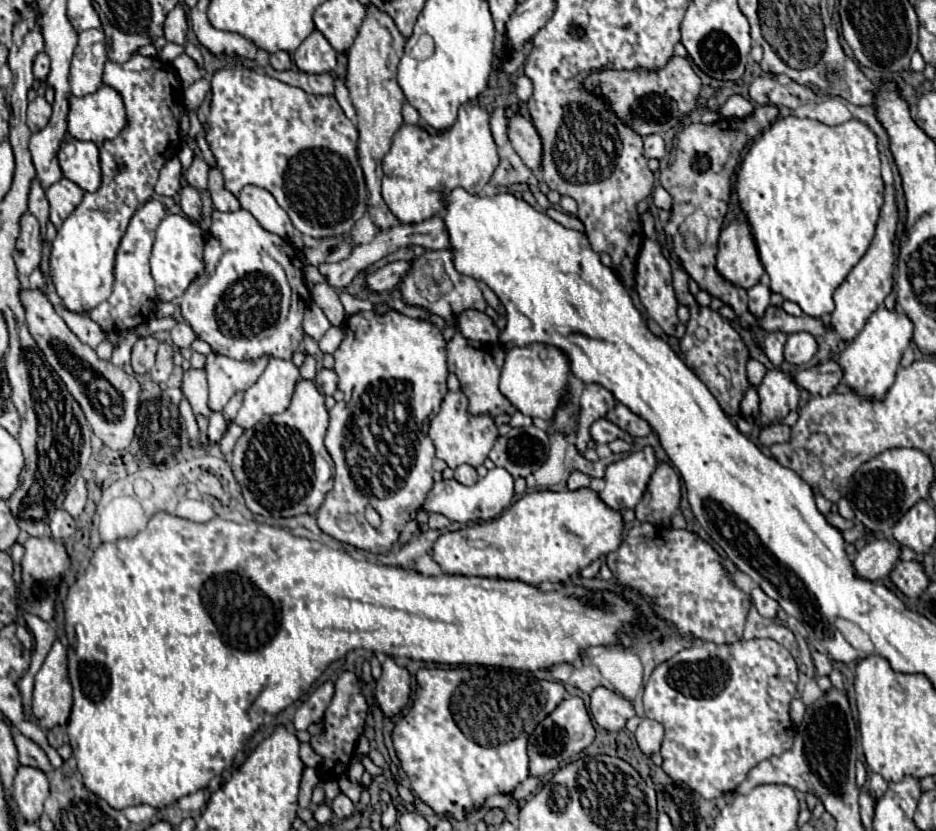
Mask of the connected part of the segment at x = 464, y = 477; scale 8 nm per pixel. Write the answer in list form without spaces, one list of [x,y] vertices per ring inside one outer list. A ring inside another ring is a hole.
[[[462,464],[454,470],[454,478],[460,482],[460,484],[466,484],[466,486],[472,486],[476,480],[478,480],[478,474],[476,470],[470,466],[470,464]]]

